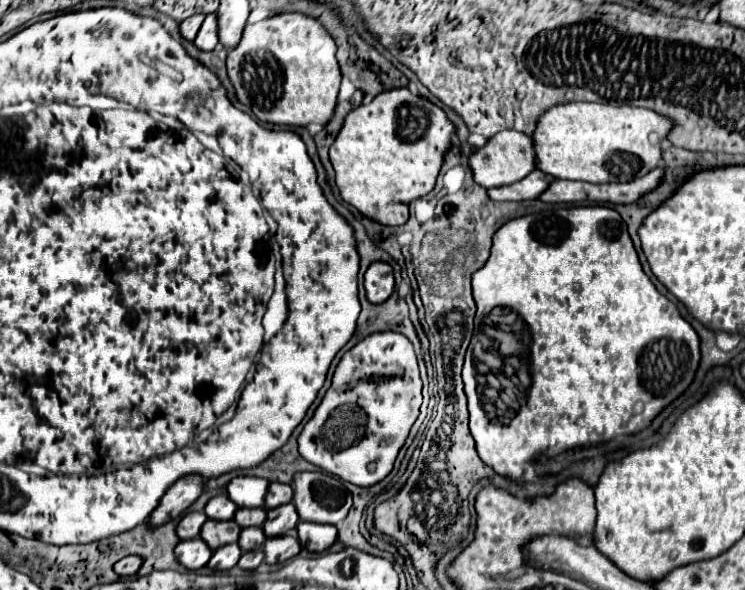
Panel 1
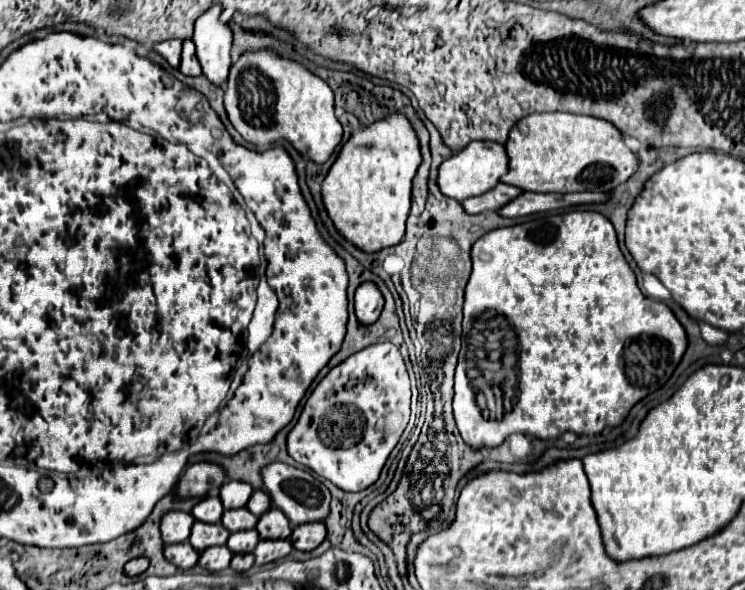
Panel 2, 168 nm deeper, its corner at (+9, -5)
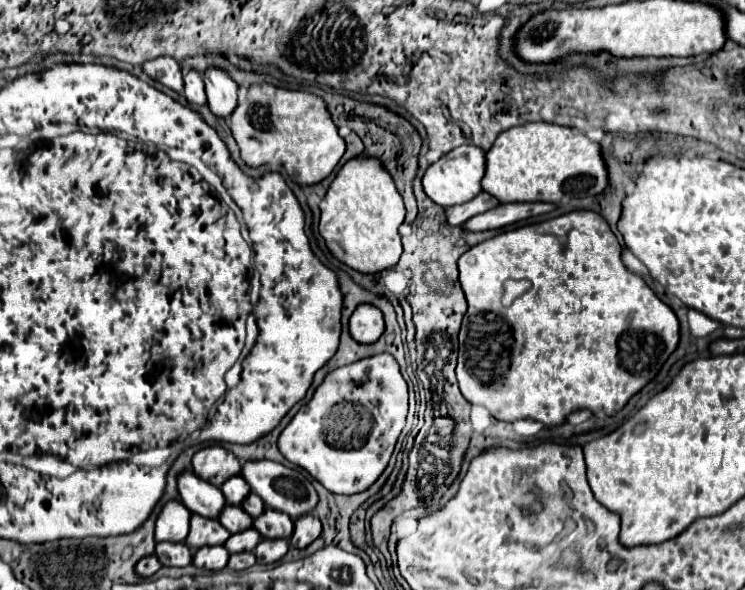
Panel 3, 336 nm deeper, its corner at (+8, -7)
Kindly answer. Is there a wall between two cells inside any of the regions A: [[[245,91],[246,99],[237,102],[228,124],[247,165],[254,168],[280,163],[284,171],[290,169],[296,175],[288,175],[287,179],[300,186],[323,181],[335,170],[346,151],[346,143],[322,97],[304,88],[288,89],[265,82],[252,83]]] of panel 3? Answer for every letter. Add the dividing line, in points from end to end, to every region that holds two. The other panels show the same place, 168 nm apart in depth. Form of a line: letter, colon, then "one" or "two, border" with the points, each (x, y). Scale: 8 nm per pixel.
A: one

